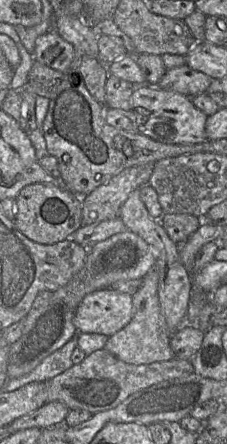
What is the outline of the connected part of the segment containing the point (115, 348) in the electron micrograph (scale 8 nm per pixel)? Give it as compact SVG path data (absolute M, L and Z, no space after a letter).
M152 268L143 277L142 284L133 297L134 315L121 330L108 337L104 349L129 364L151 364L174 358L170 346L170 333L164 321L158 296L158 273Z

